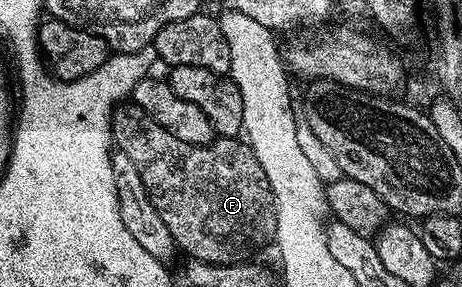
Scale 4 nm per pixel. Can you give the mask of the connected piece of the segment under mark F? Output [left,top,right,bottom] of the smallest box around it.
[112,102,276,266]

